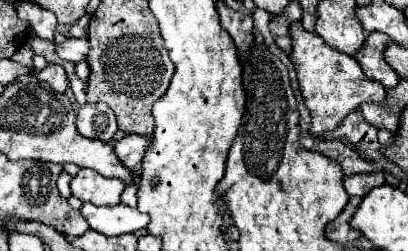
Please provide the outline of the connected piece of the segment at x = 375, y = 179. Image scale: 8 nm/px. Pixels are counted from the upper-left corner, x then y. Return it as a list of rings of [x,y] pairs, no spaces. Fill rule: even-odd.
[[[373,172],[373,174],[353,174],[353,176],[345,176],[343,178],[343,186],[349,192],[351,198],[361,200],[371,188],[379,186],[385,182],[385,174],[383,172]]]

